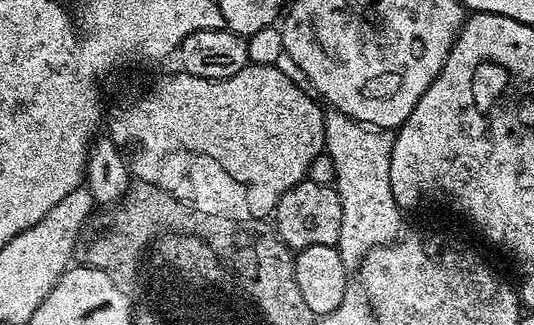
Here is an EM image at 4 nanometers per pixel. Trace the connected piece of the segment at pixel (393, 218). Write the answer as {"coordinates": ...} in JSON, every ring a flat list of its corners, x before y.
{"coordinates":[[337,109,324,114,324,153,333,160,334,187,342,199,342,235,339,250,346,263,358,263,375,245,389,244,401,236,402,210,390,187,393,134,377,125,355,121]]}

